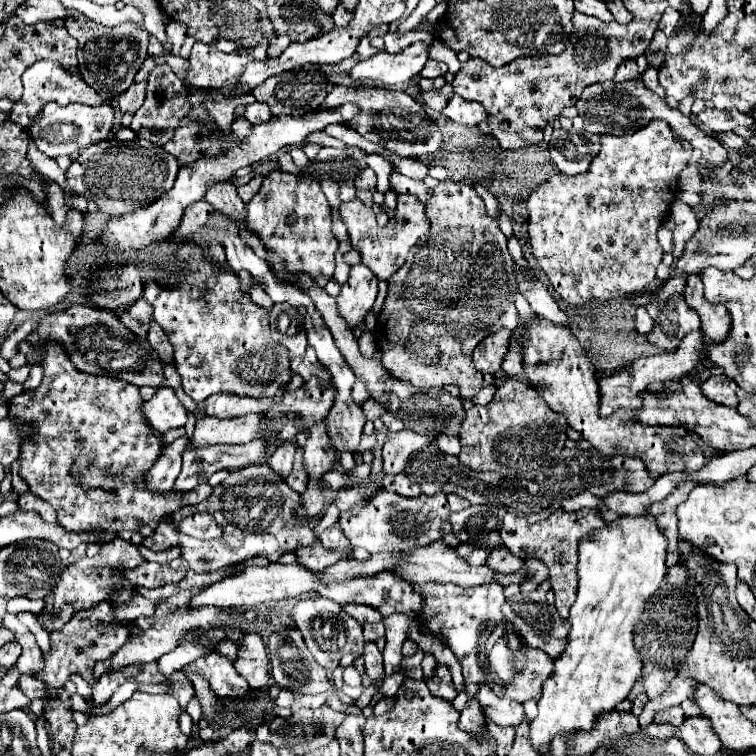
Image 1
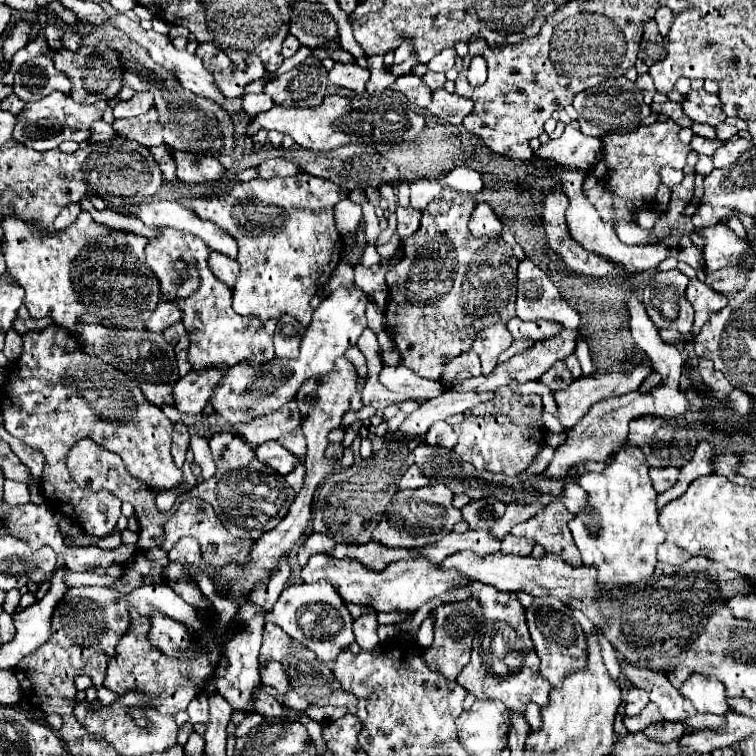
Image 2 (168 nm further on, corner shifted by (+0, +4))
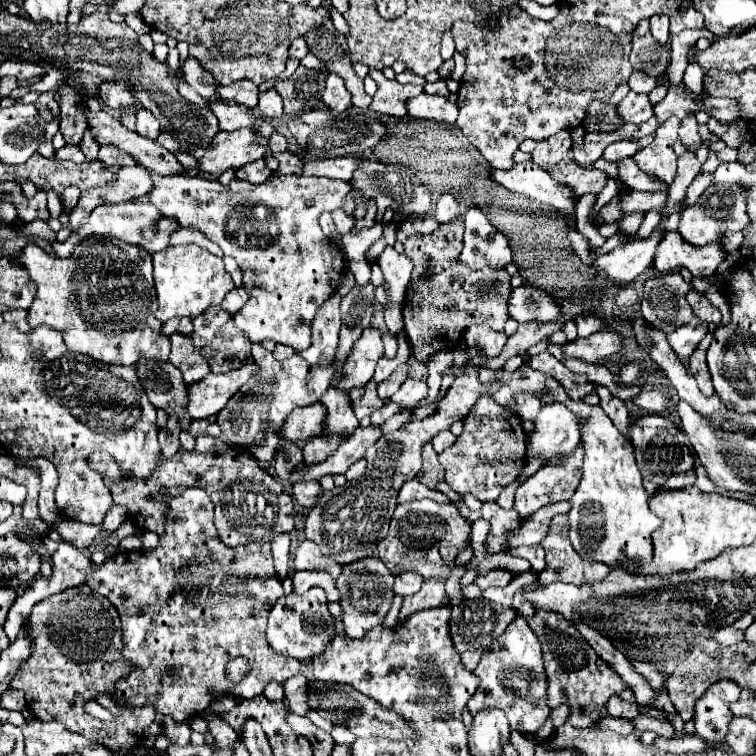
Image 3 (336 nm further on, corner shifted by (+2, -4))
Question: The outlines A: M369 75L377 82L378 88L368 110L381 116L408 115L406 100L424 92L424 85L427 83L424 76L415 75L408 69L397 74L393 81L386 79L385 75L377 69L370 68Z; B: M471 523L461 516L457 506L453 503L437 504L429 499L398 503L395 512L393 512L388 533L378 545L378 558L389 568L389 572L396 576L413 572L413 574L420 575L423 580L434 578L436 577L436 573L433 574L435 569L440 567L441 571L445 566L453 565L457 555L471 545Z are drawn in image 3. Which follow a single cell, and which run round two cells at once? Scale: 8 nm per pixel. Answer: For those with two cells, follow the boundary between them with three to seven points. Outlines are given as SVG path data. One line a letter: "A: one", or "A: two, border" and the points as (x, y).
A: two, border (395, 80), (402, 84), (412, 83), (423, 86)
B: one

